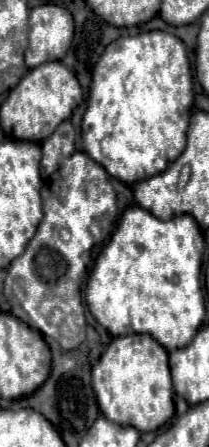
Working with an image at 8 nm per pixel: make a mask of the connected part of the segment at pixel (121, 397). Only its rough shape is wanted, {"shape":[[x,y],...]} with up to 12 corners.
{"shape":[[115,337],[93,367],[101,413],[157,431],[175,413],[167,351]]}

